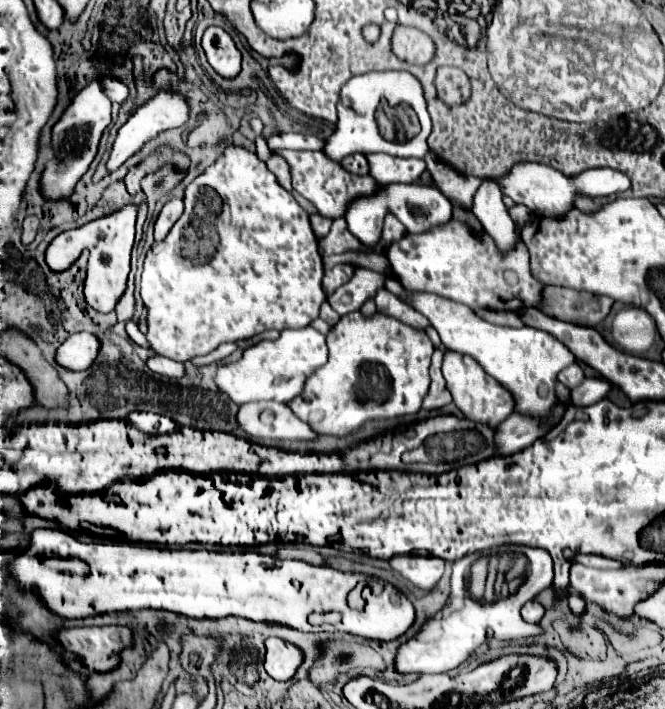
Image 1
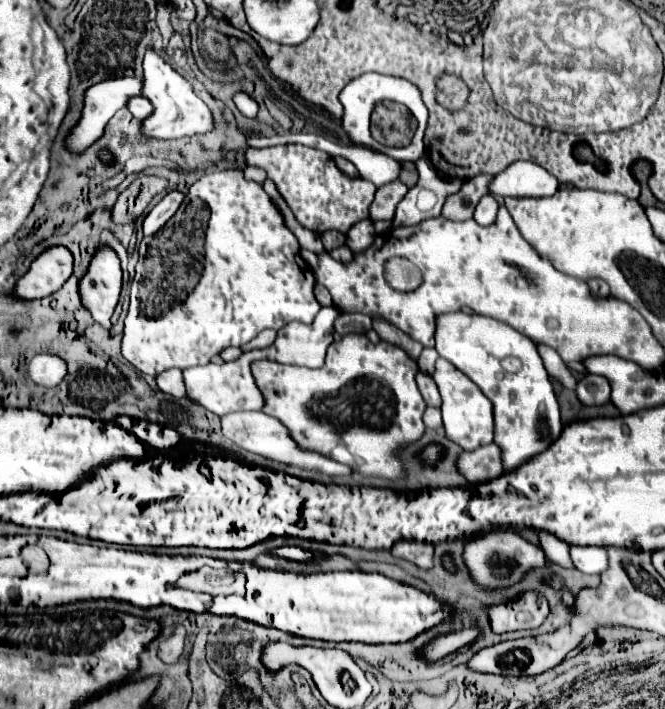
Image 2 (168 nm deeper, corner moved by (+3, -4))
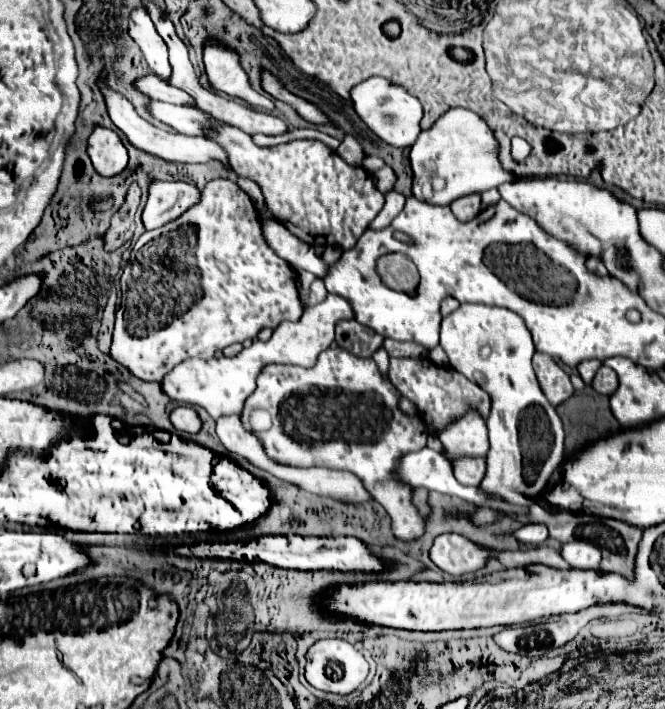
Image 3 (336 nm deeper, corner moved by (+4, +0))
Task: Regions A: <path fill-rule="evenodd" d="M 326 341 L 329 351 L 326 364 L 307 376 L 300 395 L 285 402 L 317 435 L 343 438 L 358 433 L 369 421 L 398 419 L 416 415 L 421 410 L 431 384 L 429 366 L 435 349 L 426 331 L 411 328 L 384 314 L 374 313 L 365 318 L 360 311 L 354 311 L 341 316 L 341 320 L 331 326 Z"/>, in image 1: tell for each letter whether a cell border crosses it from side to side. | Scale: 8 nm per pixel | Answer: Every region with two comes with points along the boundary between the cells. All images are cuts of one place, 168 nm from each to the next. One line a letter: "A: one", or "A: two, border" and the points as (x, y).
A: one

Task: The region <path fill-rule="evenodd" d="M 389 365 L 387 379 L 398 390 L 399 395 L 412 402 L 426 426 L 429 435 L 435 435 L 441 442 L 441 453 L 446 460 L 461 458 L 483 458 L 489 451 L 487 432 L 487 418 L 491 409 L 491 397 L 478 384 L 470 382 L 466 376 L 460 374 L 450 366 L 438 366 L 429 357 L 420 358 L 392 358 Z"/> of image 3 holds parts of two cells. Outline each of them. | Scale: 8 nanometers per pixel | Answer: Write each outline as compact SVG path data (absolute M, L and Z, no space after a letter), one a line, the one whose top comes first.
M429 357L392 358L389 362L387 379L398 390L399 395L416 406L417 415L420 416L429 435L440 435L453 422L470 412L480 415L483 420L487 421L491 409L491 397L478 384L470 382L466 376L454 368L438 366Z
M470 412L437 436L446 460L483 458L489 451L487 421Z

